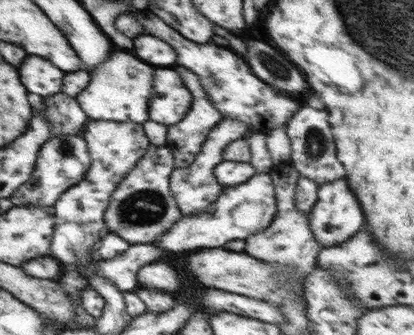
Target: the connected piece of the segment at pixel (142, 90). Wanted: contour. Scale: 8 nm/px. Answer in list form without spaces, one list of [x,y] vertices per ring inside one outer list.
[[[116,49],[116,51],[118,53],[111,53],[102,65],[89,71],[92,79],[88,87],[76,95],[76,99],[90,120],[143,124],[149,120],[148,106],[152,95],[154,67],[150,67],[141,59],[136,59],[134,55],[120,53],[123,51],[121,49]]]

